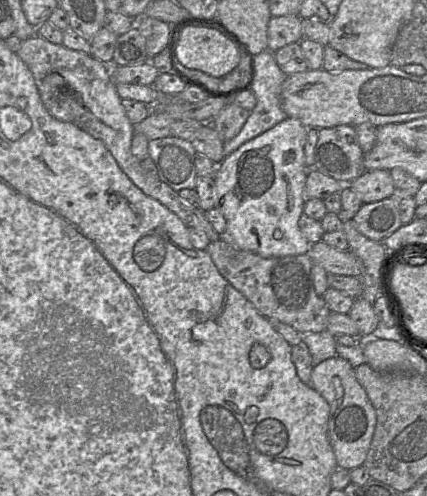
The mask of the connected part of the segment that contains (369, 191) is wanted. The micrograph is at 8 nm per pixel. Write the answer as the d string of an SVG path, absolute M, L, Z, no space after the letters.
M384 169L365 171L345 185L352 189L363 204L390 198L395 190L390 171Z

